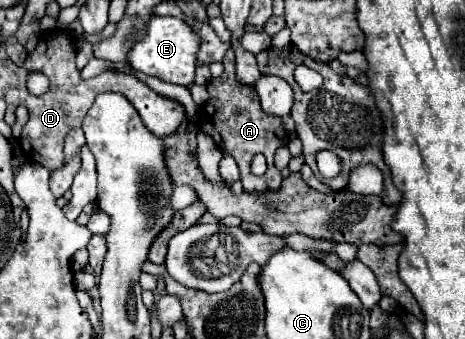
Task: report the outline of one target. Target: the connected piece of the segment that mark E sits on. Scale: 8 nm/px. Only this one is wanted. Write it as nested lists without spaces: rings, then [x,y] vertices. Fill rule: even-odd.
[[[152,17],[148,23],[148,33],[144,41],[140,41],[130,51],[130,65],[136,71],[142,71],[146,75],[154,75],[168,83],[178,85],[192,85],[194,83],[194,71],[196,71],[196,55],[200,49],[200,35],[182,19],[176,17]]]

